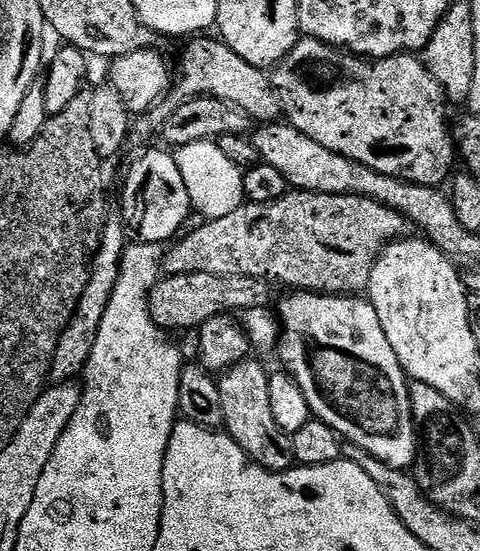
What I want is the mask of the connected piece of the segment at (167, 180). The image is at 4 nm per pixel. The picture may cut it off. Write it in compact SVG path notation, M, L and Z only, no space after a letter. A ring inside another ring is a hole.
M171 151L148 152L141 160L133 162L132 169L124 180L122 219L127 231L137 241L159 245L163 245L164 240L171 241L177 235L175 232L187 222L188 215L193 215L193 212L186 182L182 182L176 157Z

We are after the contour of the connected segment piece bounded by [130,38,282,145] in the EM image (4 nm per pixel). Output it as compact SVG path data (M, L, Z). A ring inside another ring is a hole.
M196 38L192 45L180 56L180 77L175 77L174 87L161 99L155 108L143 113L133 123L130 133L131 143L144 144L152 135L159 133L168 123L170 114L179 104L192 100L195 96L213 96L236 104L256 122L272 122L281 115L282 101L276 87L272 85L271 75L258 66L250 66L246 58L238 58L234 50L219 38ZM176 88L176 89L175 89ZM277 115L277 116L276 116Z

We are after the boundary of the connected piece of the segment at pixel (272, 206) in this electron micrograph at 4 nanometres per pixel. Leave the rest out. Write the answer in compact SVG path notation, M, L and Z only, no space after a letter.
M295 190L278 202L245 202L234 214L201 225L167 249L162 261L167 275L254 276L317 294L363 293L384 245L401 239L410 228L403 213L365 196Z

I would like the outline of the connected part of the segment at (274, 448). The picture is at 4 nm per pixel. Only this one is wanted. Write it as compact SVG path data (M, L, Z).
M249 358L238 362L219 377L224 428L254 463L271 472L284 472L296 464L294 446L291 435L284 432L274 418L273 407L270 406L269 375L269 369L264 369L255 358Z

